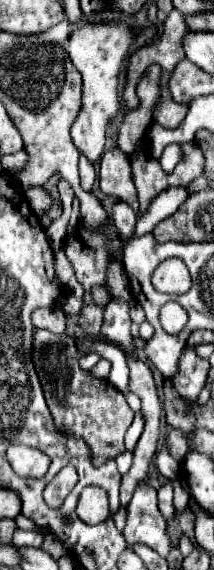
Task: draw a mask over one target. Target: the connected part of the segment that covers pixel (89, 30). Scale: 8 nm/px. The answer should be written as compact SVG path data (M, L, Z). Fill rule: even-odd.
M81 24L69 38L69 58L83 76L83 108L71 128L71 138L77 150L95 164L103 154L103 138L107 124L115 120L121 112L121 94L119 94L119 72L123 70L123 60L127 58L129 46L133 42L133 32L127 24Z

